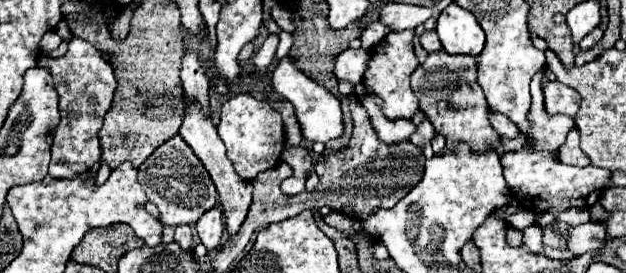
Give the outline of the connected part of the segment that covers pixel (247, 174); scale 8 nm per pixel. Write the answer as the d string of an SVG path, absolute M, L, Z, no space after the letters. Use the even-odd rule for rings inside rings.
M234 95L234 97L230 97L222 105L218 135L220 135L220 139L224 141L224 145L228 149L228 159L232 161L234 169L246 181L252 181L258 173L262 173L266 169L272 169L272 167L276 167L280 163L280 155L282 155L282 149L284 149L284 125L282 125L280 113L268 101L254 99L252 95Z

